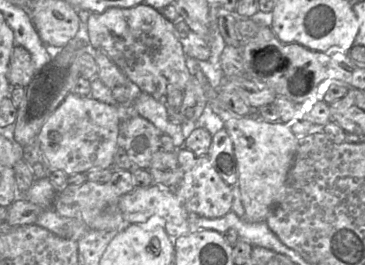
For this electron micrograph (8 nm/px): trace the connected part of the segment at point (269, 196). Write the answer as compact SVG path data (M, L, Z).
M186 56L186 66L190 75L199 82L207 104L222 120L233 141L238 169L237 184L244 218L249 222L266 221L286 192L286 181L296 152L297 136L284 123L256 122L249 117L239 117L219 99L217 90L211 86L196 59Z

